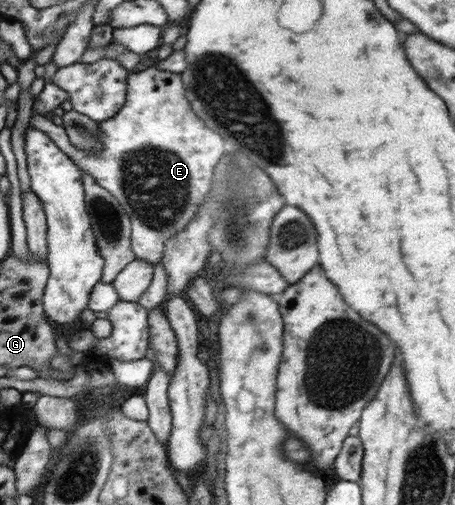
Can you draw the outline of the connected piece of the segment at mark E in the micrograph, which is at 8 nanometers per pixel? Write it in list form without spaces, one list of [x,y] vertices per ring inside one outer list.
[[[153,66],[143,71],[128,71],[127,83],[127,98],[122,109],[114,117],[99,124],[103,146],[98,153],[76,148],[69,142],[64,128],[53,124],[48,116],[35,112],[34,100],[29,126],[44,132],[76,166],[80,166],[96,179],[98,185],[118,199],[130,217],[132,252],[137,259],[156,265],[162,259],[166,240],[181,232],[194,219],[194,214],[198,213],[200,205],[204,203],[204,196],[210,190],[210,180],[215,174],[214,166],[221,162],[220,158],[226,153],[224,148],[230,149],[230,146],[224,146],[224,138],[218,132],[208,130],[194,113],[180,73]]]

